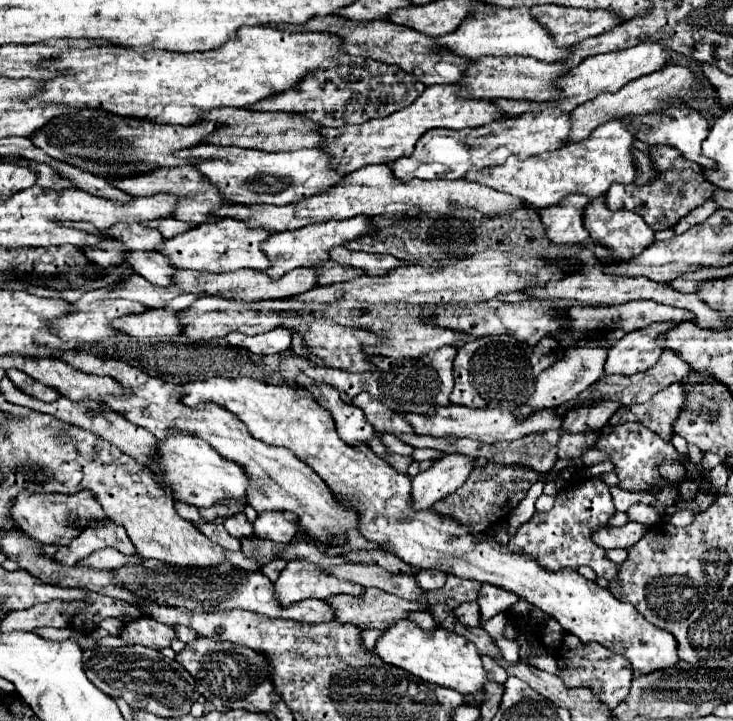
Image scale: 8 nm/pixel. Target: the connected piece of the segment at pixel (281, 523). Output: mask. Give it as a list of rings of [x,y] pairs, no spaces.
[[[259,513],[253,521],[253,533],[261,539],[289,543],[297,533],[297,521],[293,513]]]

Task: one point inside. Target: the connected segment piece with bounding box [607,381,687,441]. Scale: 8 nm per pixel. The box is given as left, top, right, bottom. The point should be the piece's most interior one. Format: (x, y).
(663, 408)

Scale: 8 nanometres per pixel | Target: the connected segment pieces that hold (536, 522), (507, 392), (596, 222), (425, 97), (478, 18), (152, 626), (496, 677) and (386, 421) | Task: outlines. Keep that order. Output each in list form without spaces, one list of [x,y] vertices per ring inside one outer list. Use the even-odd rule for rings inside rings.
[[[599,477],[577,481],[575,485],[567,485],[557,493],[555,507],[547,513],[535,513],[527,523],[517,529],[517,535],[509,539],[509,549],[513,553],[531,555],[539,565],[547,571],[559,569],[577,569],[581,565],[591,567],[597,577],[613,579],[617,577],[617,563],[607,557],[607,551],[593,543],[593,533],[601,527],[607,527],[609,519],[615,515],[613,497],[609,485]]]
[[[507,335],[495,337],[479,337],[457,349],[453,373],[455,373],[455,389],[451,393],[453,405],[465,405],[471,409],[487,409],[499,407],[515,411],[521,407],[533,393],[535,381],[539,373],[557,363],[557,341],[541,339],[537,345],[519,343]]]
[[[597,197],[593,199],[587,207],[585,207],[585,229],[589,229],[591,239],[601,243],[603,247],[607,247],[617,259],[629,259],[629,257],[637,257],[643,253],[645,247],[649,247],[649,243],[655,241],[655,233],[653,229],[649,229],[645,225],[645,221],[641,221],[641,217],[637,217],[631,211],[619,209],[619,211],[611,211],[605,205],[605,197]]]
[[[459,83],[453,85],[429,85],[417,101],[409,107],[391,113],[389,117],[369,119],[363,125],[345,125],[341,129],[321,129],[321,135],[327,139],[325,151],[333,155],[333,165],[337,171],[347,175],[355,169],[361,169],[371,163],[393,163],[399,157],[409,157],[415,149],[419,137],[435,127],[443,129],[465,129],[465,127],[479,127],[493,119],[501,119],[505,113],[489,99],[465,99],[459,93],[465,87]]]
[[[487,7],[483,11],[473,11],[473,15],[465,23],[461,23],[455,33],[437,37],[435,43],[469,59],[479,59],[479,57],[489,57],[489,55],[493,57],[519,55],[519,57],[535,57],[539,61],[557,63],[571,57],[573,53],[573,47],[559,47],[553,41],[547,29],[531,17],[529,7],[513,7],[513,9]]]
[[[139,617],[137,621],[129,621],[125,625],[121,639],[131,643],[141,643],[153,649],[163,649],[163,647],[169,647],[177,639],[177,633],[173,627],[161,625],[153,621],[151,617]]]
[[[483,657],[483,667],[489,671],[489,675],[491,675],[493,681],[497,681],[497,683],[501,683],[501,685],[507,681],[507,671],[497,663],[497,659],[493,659],[493,657]]]
[[[367,391],[359,393],[353,399],[353,405],[359,407],[365,413],[365,419],[373,425],[373,429],[381,435],[381,433],[391,433],[391,435],[417,435],[415,429],[411,429],[411,425],[405,421],[403,415],[387,409],[383,403],[375,401]]]

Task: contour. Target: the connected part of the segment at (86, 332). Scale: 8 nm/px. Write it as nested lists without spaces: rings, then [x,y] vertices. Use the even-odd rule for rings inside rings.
[[[116,283],[111,287],[105,287],[89,292],[85,292],[81,298],[74,302],[70,302],[75,311],[72,311],[67,317],[61,317],[56,323],[49,323],[51,332],[59,337],[63,337],[63,341],[83,341],[83,343],[93,343],[93,341],[103,341],[107,337],[121,337],[125,333],[121,333],[119,329],[111,327],[113,319],[122,317],[123,315],[139,314],[147,311],[145,305],[139,302],[126,299],[108,299],[107,293],[115,286],[121,286],[123,283]]]

